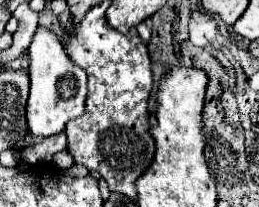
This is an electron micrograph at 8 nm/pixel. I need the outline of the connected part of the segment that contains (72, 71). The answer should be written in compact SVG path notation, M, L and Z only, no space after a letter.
M39 26L33 42L29 46L29 74L31 74L31 92L27 100L27 128L35 138L47 138L65 130L65 124L85 110L85 96L87 96L87 74L83 68L73 64L49 28Z

